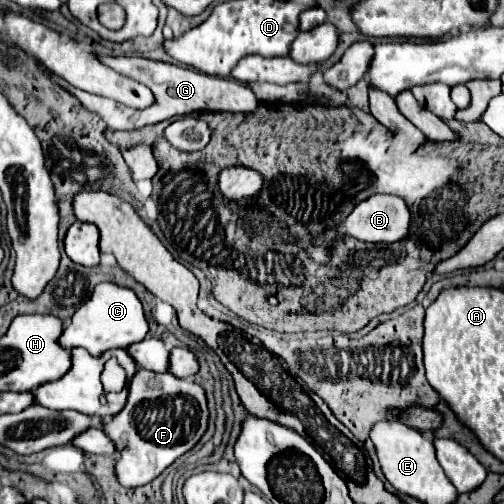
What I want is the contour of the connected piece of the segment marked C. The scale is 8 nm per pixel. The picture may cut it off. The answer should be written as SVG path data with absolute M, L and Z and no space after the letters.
M102 282L94 288L90 300L76 310L76 314L72 316L72 324L60 336L60 344L68 350L82 346L92 356L98 356L112 348L128 348L130 344L144 340L146 334L148 322L144 316L142 302L134 294L134 290Z

